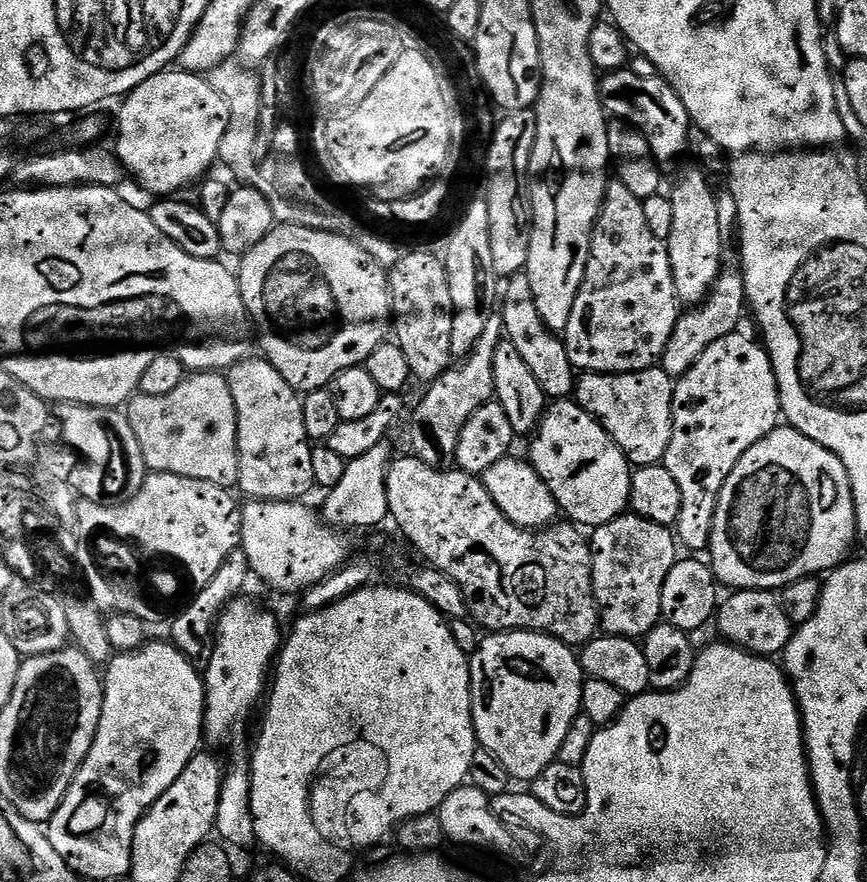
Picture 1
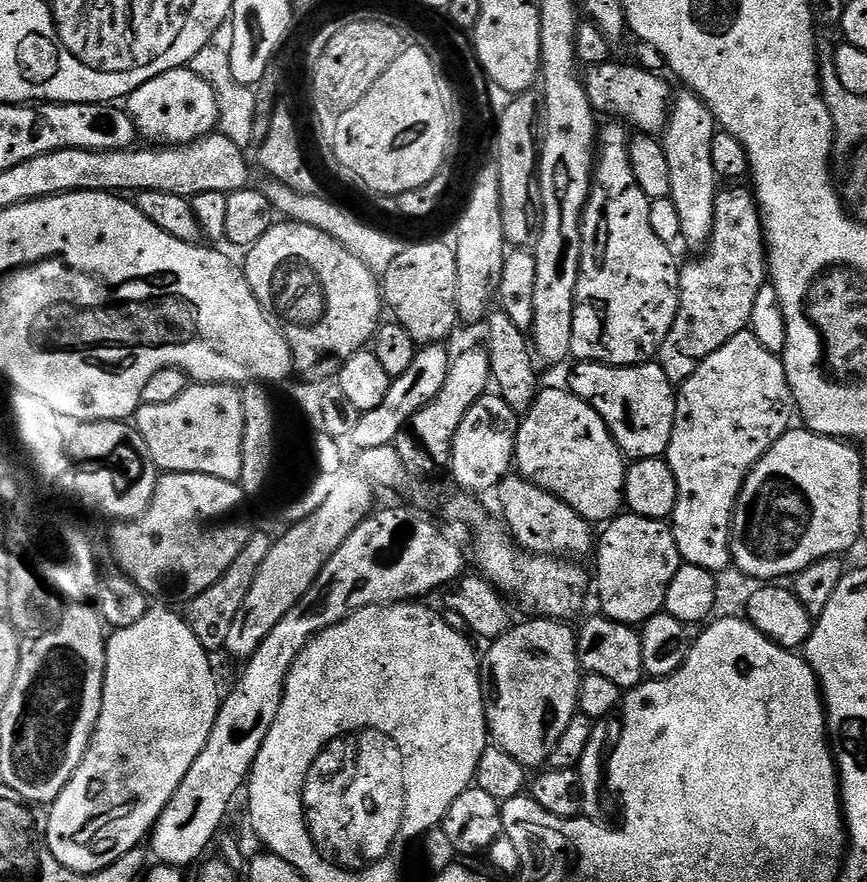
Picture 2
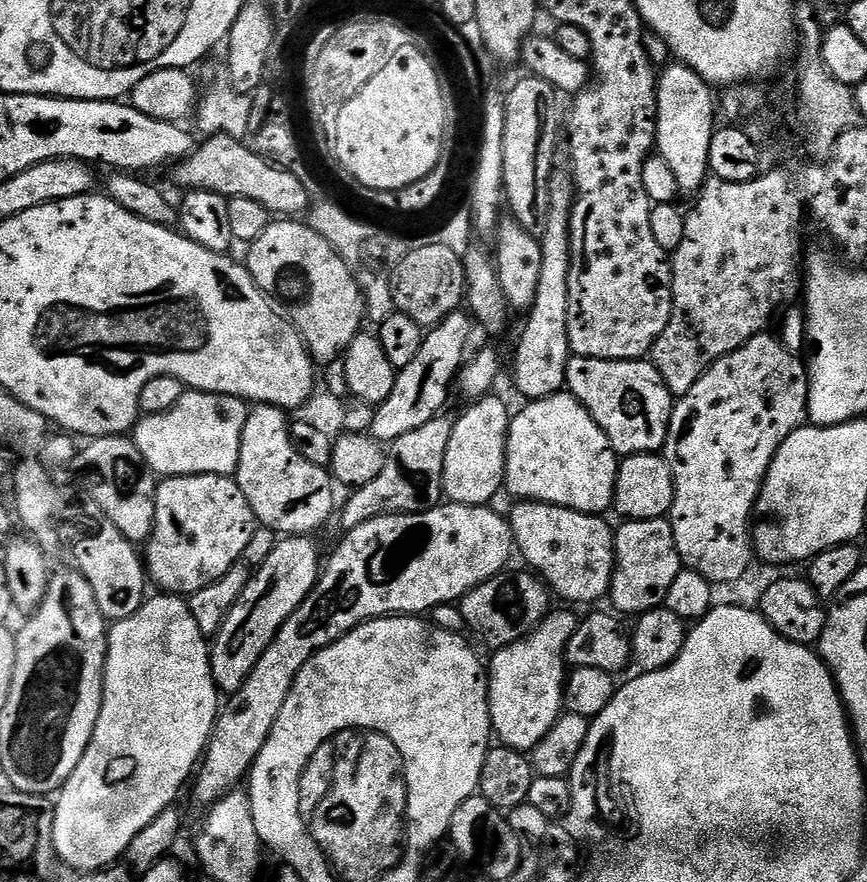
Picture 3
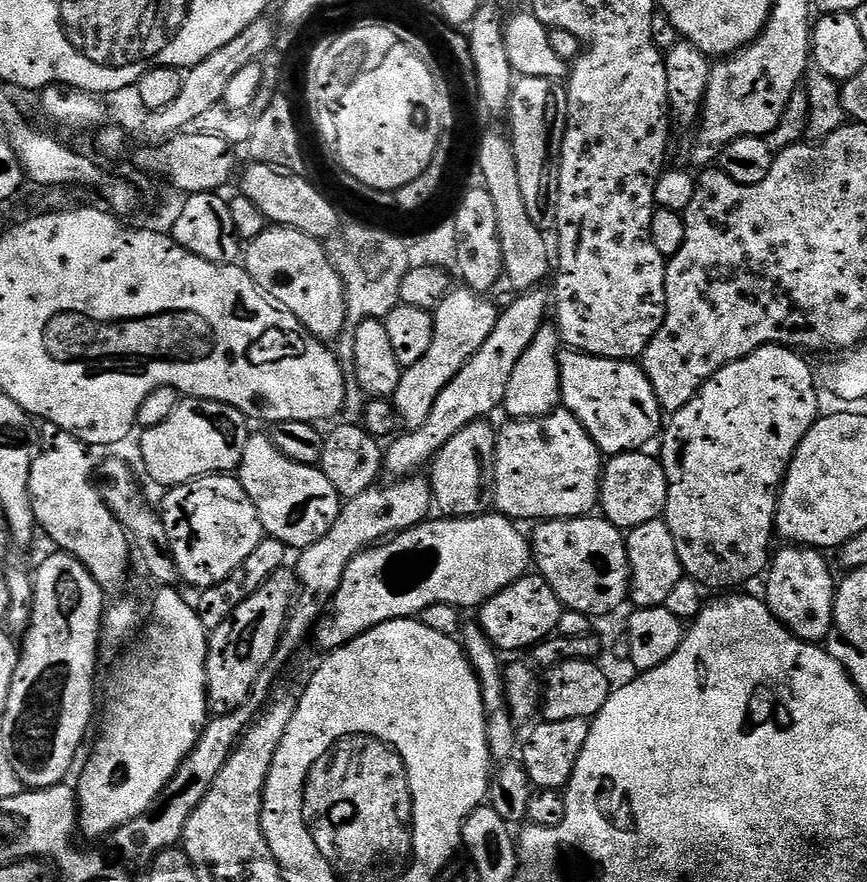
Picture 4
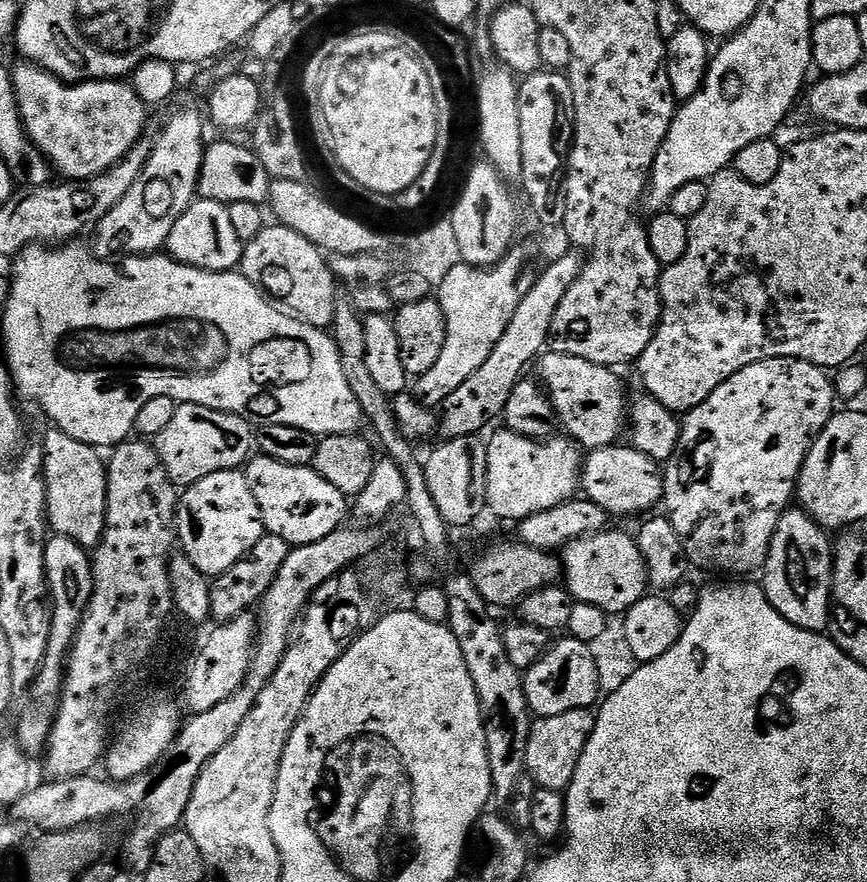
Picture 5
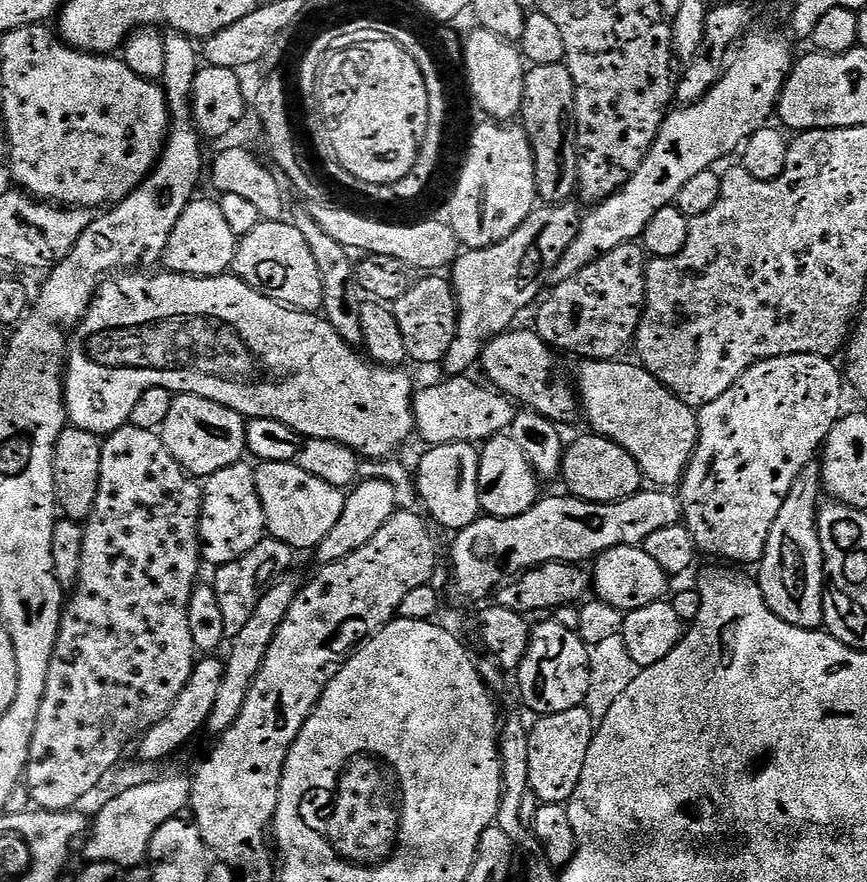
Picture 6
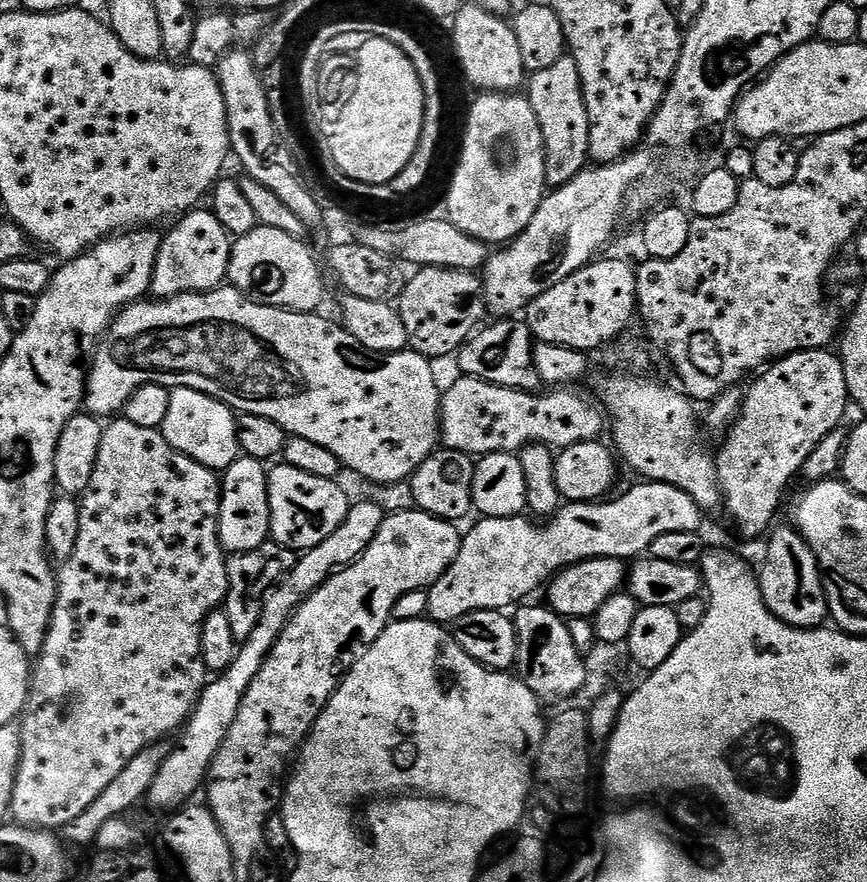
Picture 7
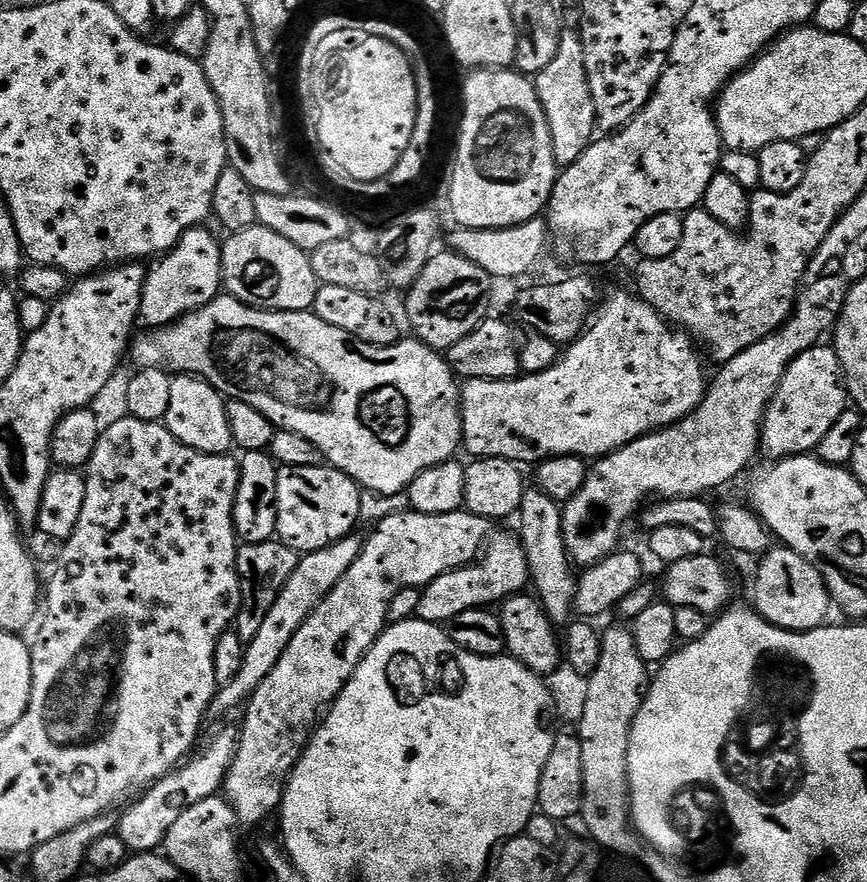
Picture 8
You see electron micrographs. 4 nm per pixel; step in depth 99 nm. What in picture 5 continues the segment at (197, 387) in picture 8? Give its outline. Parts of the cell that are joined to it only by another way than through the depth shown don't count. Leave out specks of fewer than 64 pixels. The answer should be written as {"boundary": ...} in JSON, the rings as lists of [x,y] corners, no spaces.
{"boundary":[[[203,402],[195,403],[181,403],[154,440],[160,461],[166,466],[172,483],[177,486],[193,484],[206,478],[206,474],[221,472],[223,468],[239,469],[254,452],[254,428],[248,425],[251,423],[245,417],[223,412]]]}

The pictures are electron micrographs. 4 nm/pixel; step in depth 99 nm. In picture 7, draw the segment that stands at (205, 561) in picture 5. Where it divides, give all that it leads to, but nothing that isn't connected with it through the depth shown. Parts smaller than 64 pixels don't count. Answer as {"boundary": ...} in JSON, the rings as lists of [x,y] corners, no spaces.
{"boundary":[[[241,455],[229,468],[223,469],[220,485],[220,545],[225,553],[249,552],[269,539],[270,498],[268,497],[269,469],[253,456]]]}

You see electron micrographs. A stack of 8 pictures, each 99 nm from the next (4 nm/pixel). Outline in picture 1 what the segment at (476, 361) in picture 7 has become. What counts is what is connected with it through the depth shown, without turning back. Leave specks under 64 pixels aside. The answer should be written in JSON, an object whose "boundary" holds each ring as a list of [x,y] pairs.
{"boundary":[[[660,366],[647,368],[644,372],[586,372],[577,379],[574,400],[608,431],[610,438],[623,450],[629,464],[636,468],[648,468],[651,464],[660,464],[670,446],[673,387],[673,377],[667,376]]]}

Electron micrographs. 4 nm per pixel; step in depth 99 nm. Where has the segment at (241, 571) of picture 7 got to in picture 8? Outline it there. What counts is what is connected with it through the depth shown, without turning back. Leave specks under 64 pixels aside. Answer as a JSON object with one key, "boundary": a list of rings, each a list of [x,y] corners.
{"boundary":[[[273,538],[257,544],[241,543],[236,549],[236,569],[240,579],[240,605],[234,621],[234,631],[238,639],[247,645],[258,634],[266,614],[270,614],[270,606],[282,594],[282,586],[294,574],[294,566],[298,566],[301,553],[286,546],[279,539]]]}

